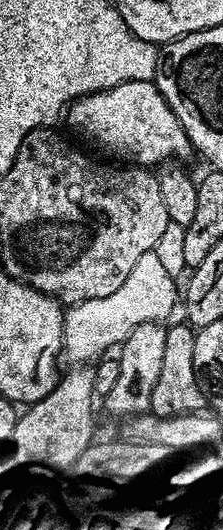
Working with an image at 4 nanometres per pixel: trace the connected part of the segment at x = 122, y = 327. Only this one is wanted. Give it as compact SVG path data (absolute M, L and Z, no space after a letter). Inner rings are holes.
M157 249L144 252L144 256L136 260L132 272L128 272L128 280L124 280L124 284L116 288L116 292L65 307L62 353L67 359L71 358L71 363L101 359L107 352L113 351L110 350L113 346L114 349L121 347L132 328L140 328L140 324L149 322L162 322L173 312L174 305L179 305L171 267L166 267L165 260L158 253Z

